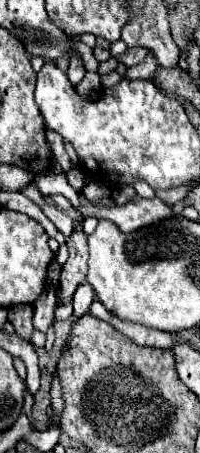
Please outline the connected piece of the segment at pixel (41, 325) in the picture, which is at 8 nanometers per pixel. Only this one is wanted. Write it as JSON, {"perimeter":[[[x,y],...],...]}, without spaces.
{"perimeter":[[[49,288],[45,290],[35,302],[33,302],[33,308],[35,308],[35,328],[39,332],[46,333],[49,324],[53,322],[53,310],[55,310],[55,292]]]}

